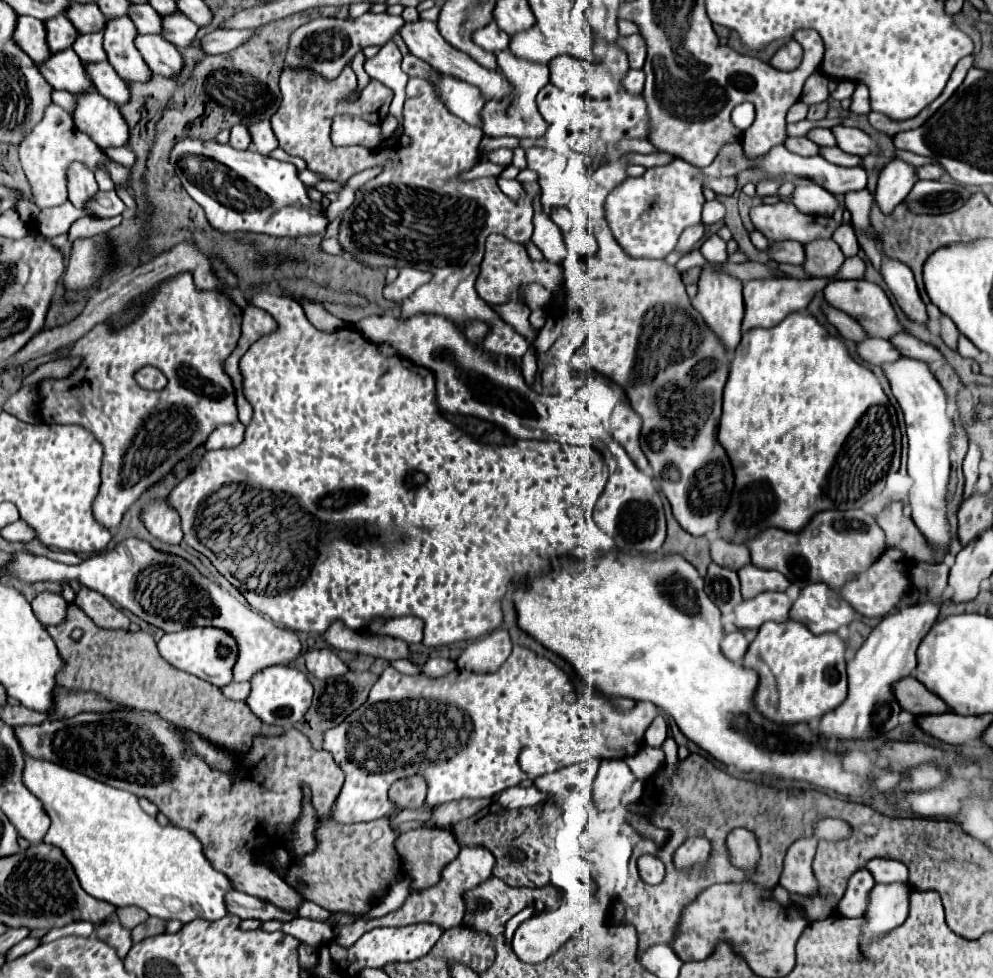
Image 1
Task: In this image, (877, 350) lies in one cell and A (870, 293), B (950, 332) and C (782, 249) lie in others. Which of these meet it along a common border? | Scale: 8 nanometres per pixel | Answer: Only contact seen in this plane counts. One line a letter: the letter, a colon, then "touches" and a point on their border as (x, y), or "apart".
A: touches (879, 337)
B: apart
C: apart

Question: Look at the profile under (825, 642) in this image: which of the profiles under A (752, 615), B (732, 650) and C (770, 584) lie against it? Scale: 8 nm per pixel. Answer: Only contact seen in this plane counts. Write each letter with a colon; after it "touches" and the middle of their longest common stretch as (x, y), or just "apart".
A: touches (774, 621)
B: touches (744, 654)
C: apart

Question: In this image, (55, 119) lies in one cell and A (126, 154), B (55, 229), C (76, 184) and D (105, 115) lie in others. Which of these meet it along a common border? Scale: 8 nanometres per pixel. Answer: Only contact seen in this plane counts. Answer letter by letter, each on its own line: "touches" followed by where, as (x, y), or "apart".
A: touches (115, 160)
B: touches (54, 206)
C: touches (68, 174)
D: touches (86, 134)

